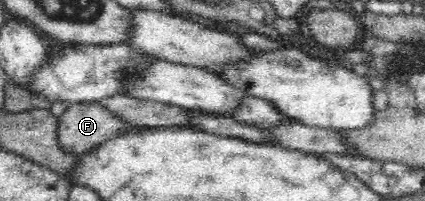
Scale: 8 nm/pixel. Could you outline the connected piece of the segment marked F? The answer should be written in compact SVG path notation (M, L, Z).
M81 103L81 105L71 105L58 117L57 134L59 134L59 142L65 150L81 155L97 149L101 143L105 143L109 139L117 139L129 131L139 130L140 127L145 129L147 126L132 125L129 120L111 112L103 104Z

